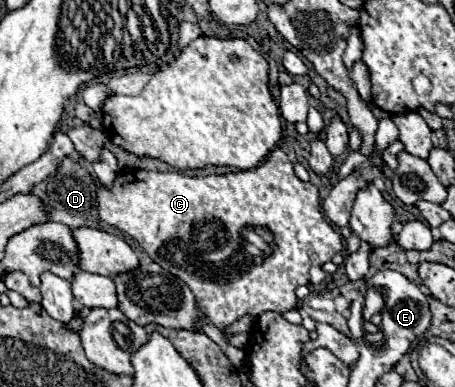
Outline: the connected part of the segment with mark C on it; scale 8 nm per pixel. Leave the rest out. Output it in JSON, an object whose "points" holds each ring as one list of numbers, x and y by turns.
{"points":[[276,148,268,154,266,162,262,162,258,168,252,170,242,170,242,172,228,172,228,174,210,174,210,176,188,176,182,172,158,172,158,170,120,170,112,182,112,186,104,186,98,182,98,190,96,190,96,202,98,202,98,214,100,220,104,220,106,224,126,232,128,236,132,236,134,240,140,242,142,250,156,262,160,264,164,270,172,272,174,276,178,276,182,282,186,282,190,286,190,290,196,296,196,306,200,308,200,312,204,314,204,318,208,318,214,326,218,326,220,330,228,328,232,322,236,322,238,318,242,318,244,314,250,316,260,316,262,312,274,310,274,312,286,312,296,308,296,286,300,284,308,284,308,270,314,264,324,264,328,262,334,254,338,254,342,250,342,236,340,232,324,218,322,208,320,208,320,192,314,184,310,182,302,182,296,178,294,170,292,170,292,162,286,156,286,152,282,148]]}

